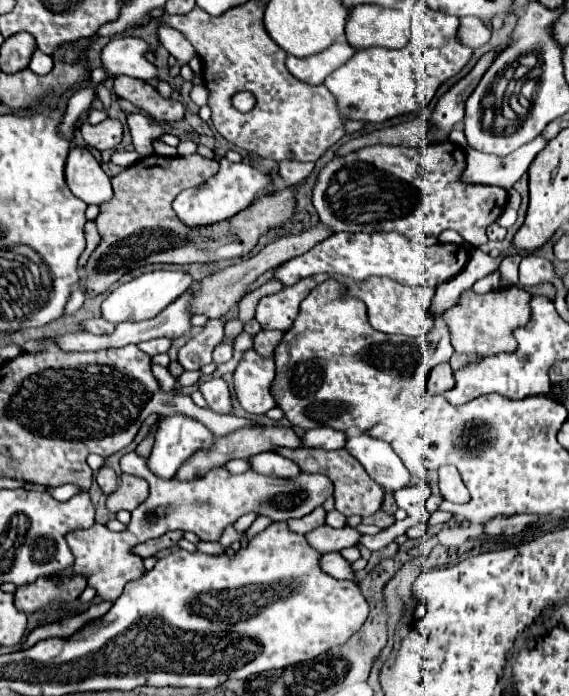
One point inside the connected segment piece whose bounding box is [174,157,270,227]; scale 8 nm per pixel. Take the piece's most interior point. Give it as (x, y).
(232, 189)

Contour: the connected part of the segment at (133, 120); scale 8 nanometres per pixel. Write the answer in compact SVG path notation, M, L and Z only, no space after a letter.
M140 113L128 115L128 127L130 127L130 133L132 133L134 147L142 157L152 153L152 141L154 139L160 139L162 135L168 133L166 125L162 125L160 121L152 119L152 117L144 117Z

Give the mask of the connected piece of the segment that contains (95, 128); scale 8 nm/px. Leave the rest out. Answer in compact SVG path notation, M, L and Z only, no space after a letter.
M106 119L100 125L84 123L80 133L84 141L98 151L116 149L116 145L122 141L122 123L118 119Z

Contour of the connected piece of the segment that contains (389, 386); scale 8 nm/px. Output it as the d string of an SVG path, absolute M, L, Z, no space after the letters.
M328 279L314 287L310 295L302 301L294 325L284 333L282 343L276 347L276 379L270 391L276 399L276 405L284 411L284 417L294 427L308 431L326 425L338 431L346 431L350 427L368 431L400 405L400 397L404 391L406 399L408 395L424 395L428 371L432 371L432 367L440 363L446 363L452 353L454 349L450 345L446 325L434 327L434 331L426 335L424 341L374 331L368 323L364 303L360 303L360 299L356 299L354 295L348 295L346 285L338 283L336 279Z

